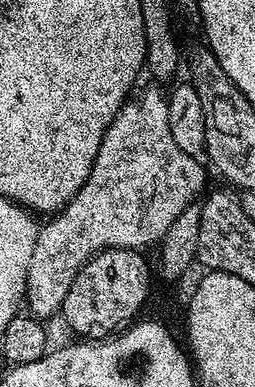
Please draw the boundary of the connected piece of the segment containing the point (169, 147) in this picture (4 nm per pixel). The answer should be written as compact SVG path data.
M150 88L143 94L142 101L134 99L127 99L108 126L84 186L64 205L61 212L51 215L47 219L50 221L38 229L36 250L32 250L32 262L28 264L24 297L29 315L35 318L57 317L61 313L62 303L76 274L92 257L105 252L107 248L146 250L149 244L157 245L168 226L172 226L183 210L203 195L202 187L206 184L203 161L197 156L184 154L184 150L180 150L172 139L172 129L168 126L167 97Z

